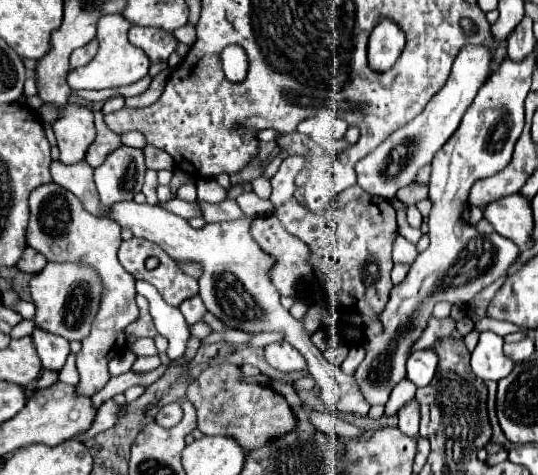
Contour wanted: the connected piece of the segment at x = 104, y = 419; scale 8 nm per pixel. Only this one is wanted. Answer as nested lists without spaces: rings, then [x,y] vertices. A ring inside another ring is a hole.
[[[114,399],[104,401],[104,403],[100,405],[100,409],[98,409],[98,415],[96,415],[96,419],[94,419],[92,427],[90,427],[86,433],[82,433],[82,435],[80,435],[80,439],[82,439],[82,441],[86,441],[86,439],[90,439],[90,437],[98,435],[100,431],[110,429],[110,427],[118,421],[118,411],[120,411],[120,405],[118,405]]]

